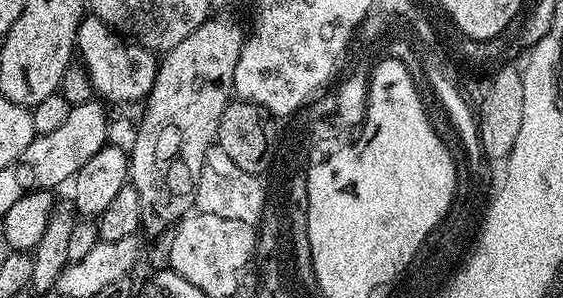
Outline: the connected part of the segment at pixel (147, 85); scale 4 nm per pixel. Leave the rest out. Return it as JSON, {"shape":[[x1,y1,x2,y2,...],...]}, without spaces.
{"shape":[[93,16,82,19,78,29,76,54,82,65,90,72,90,78,94,81,95,95,101,96,107,103,141,103,149,94,160,65,155,51,146,50,137,42,127,40,117,30,111,30,99,18]]}

